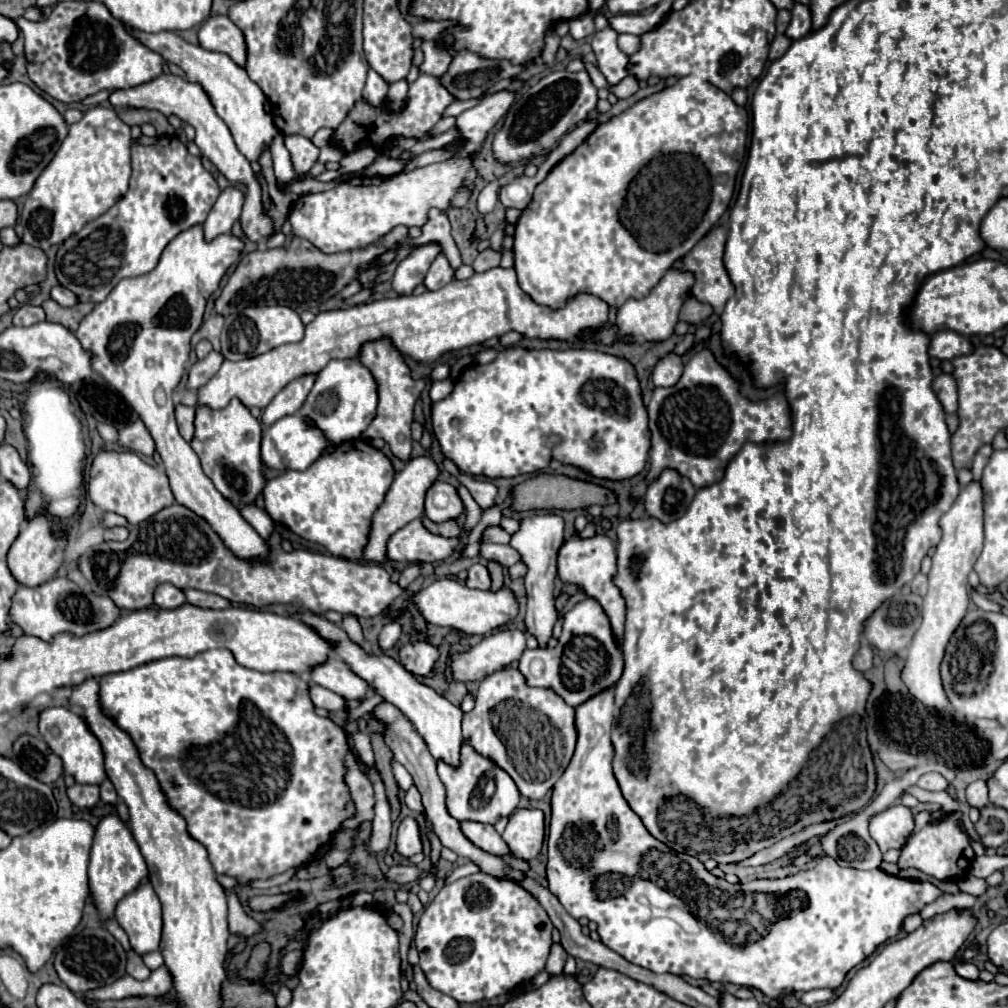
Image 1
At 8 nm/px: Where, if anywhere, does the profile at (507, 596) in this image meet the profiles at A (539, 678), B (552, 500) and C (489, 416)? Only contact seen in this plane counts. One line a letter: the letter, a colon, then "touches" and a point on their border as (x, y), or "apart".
A: apart
B: apart
C: apart

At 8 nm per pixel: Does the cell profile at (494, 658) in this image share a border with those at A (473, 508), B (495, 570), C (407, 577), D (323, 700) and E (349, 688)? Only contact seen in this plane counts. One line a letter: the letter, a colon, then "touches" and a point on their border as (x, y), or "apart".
A: apart
B: apart
C: apart
D: apart
E: apart

